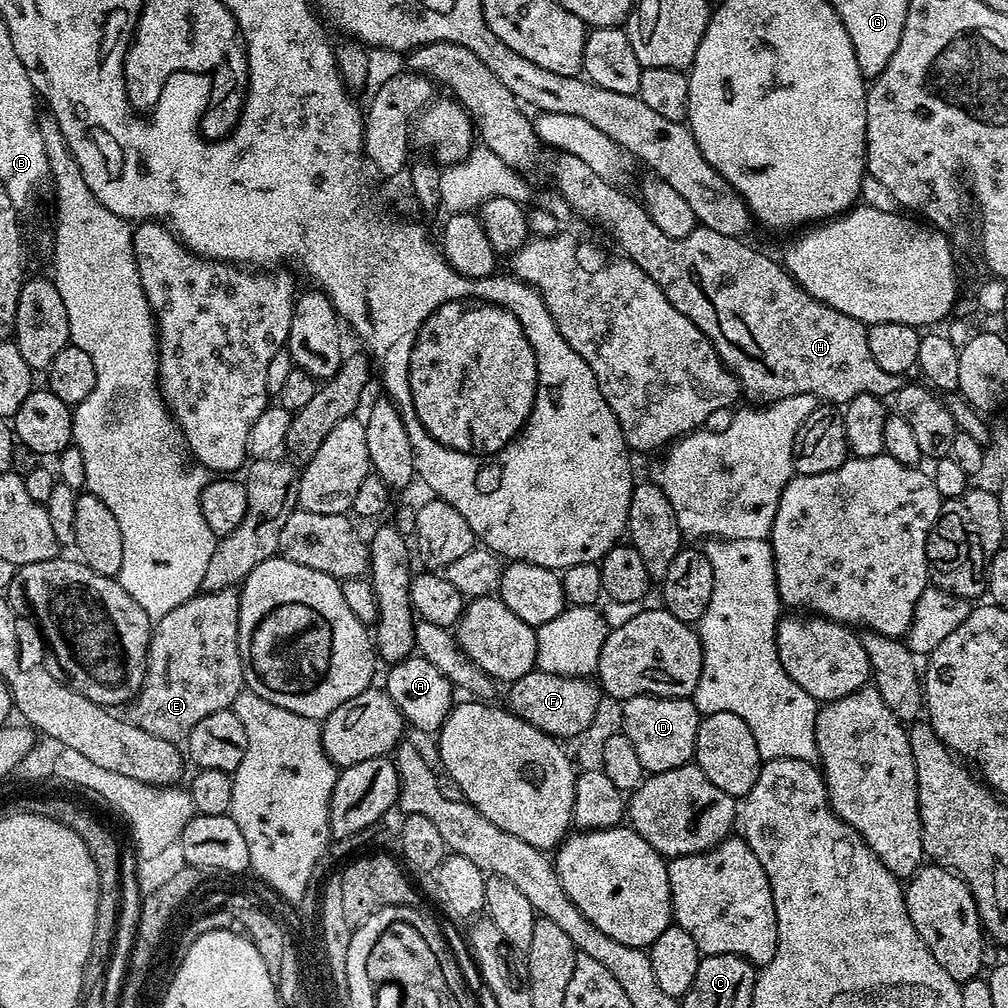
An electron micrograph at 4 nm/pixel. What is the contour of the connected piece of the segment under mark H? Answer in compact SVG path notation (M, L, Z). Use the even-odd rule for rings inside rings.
M565 152L553 155L553 157L552 180L556 183L555 191L559 196L572 208L577 217L579 215L585 216L586 219L593 220L596 224L601 224L616 239L617 246L624 251L621 253L627 259L633 260L647 276L654 278L654 282L658 282L662 294L666 294L666 298L670 298L674 310L686 314L686 318L690 318L690 322L694 322L694 326L698 326L698 330L702 330L702 334L706 334L706 338L714 346L718 358L724 363L725 368L736 377L736 381L740 383L743 395L745 397L748 395L752 399L749 401L771 402L782 398L790 398L794 394L810 394L815 396L817 401L827 402L832 406L843 406L849 404L854 398L858 398L858 394L870 394L881 398L895 397L897 390L902 386L901 377L886 374L886 370L882 370L882 366L878 366L878 362L874 362L874 358L870 358L870 342L868 341L868 329L865 324L850 318L846 314L842 314L838 310L834 310L830 306L826 306L826 302L811 296L794 277L784 271L779 259L771 260L766 253L759 252L758 249L751 248L748 244L743 244L745 241L739 236L718 234L718 230L710 230L703 226L698 226L690 234L686 234L686 238L670 238L670 234L666 234L661 228L654 226L650 214L644 209L643 203L635 195L632 197L628 190L615 188L610 182L598 178L598 174L594 174L594 170L590 170L590 166L586 166L586 162L582 162L582 158L574 158L574 154L566 154Z

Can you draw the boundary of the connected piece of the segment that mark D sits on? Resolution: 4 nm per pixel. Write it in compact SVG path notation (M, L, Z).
M639 696L623 701L623 733L628 736L645 773L674 770L696 755L696 739L702 714L691 699L671 700L661 696Z

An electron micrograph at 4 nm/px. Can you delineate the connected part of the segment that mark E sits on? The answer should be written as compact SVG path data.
M236 588L201 591L191 596L182 606L174 606L170 614L155 621L152 637L148 643L148 672L144 675L144 685L131 701L126 712L127 719L138 725L146 734L173 742L187 741L190 730L210 714L226 710L235 705L240 692L245 691L244 663L238 646L238 614L240 613L240 593Z

